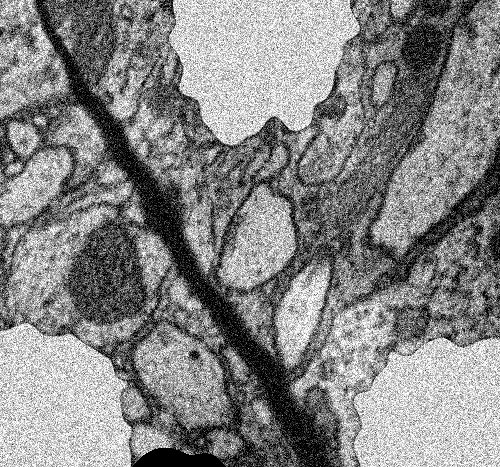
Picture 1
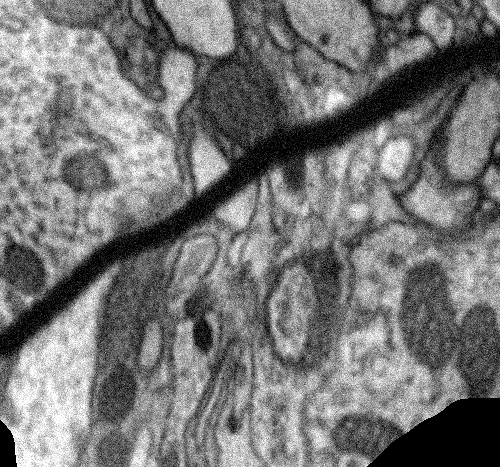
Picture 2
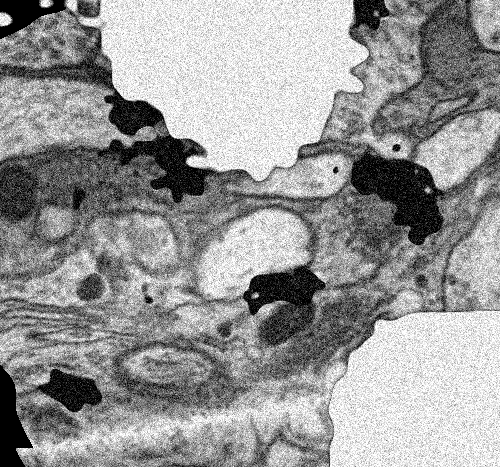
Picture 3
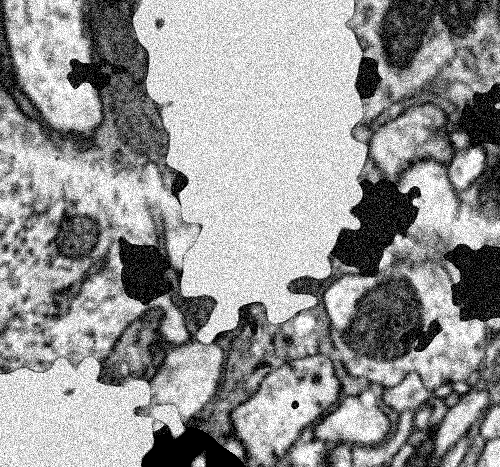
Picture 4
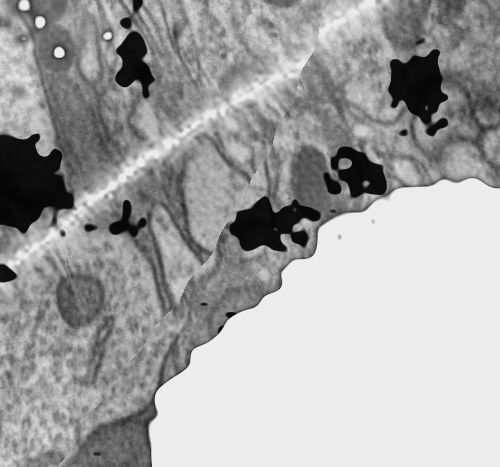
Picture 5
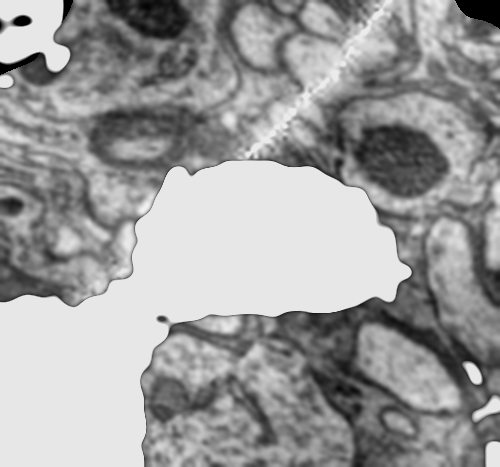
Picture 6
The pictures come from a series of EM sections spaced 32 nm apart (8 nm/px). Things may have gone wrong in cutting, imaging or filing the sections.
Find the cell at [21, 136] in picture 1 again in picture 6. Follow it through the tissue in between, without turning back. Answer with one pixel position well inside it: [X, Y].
[317, 17]

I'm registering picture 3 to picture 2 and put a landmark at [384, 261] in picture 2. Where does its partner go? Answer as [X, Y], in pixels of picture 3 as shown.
[224, 439]

